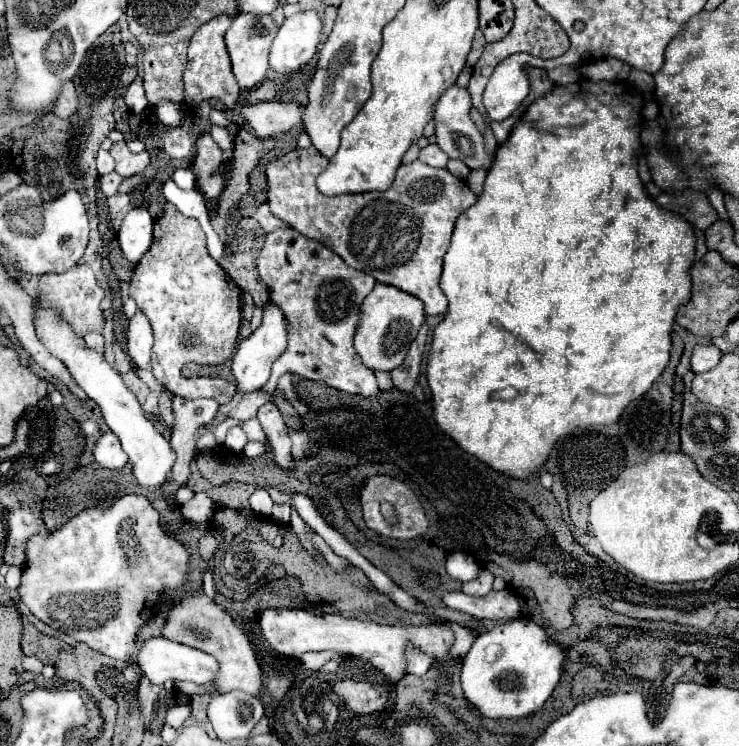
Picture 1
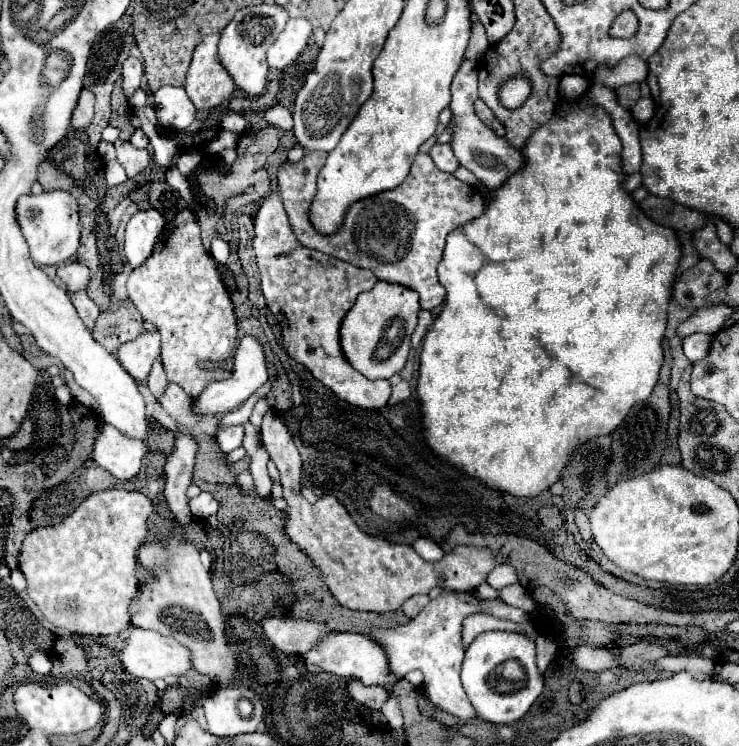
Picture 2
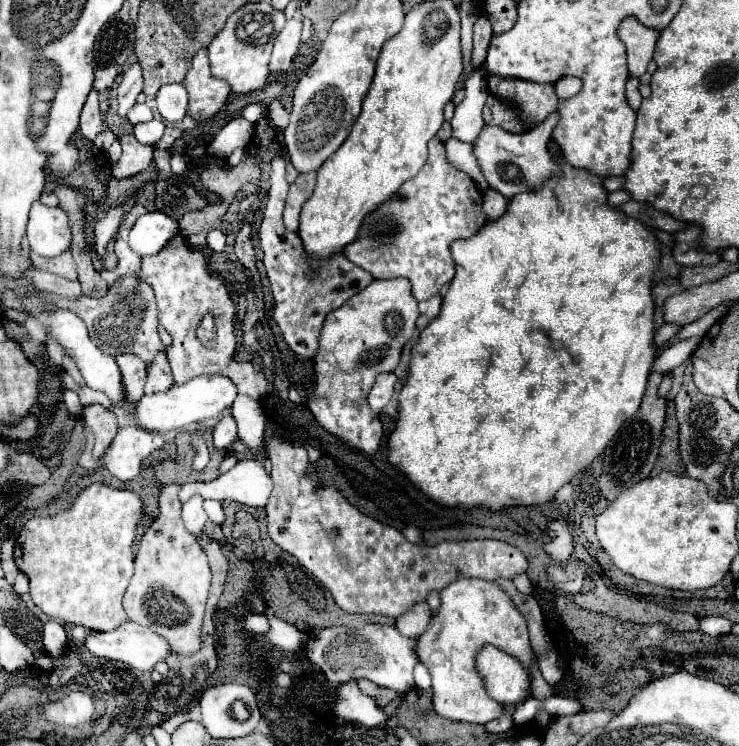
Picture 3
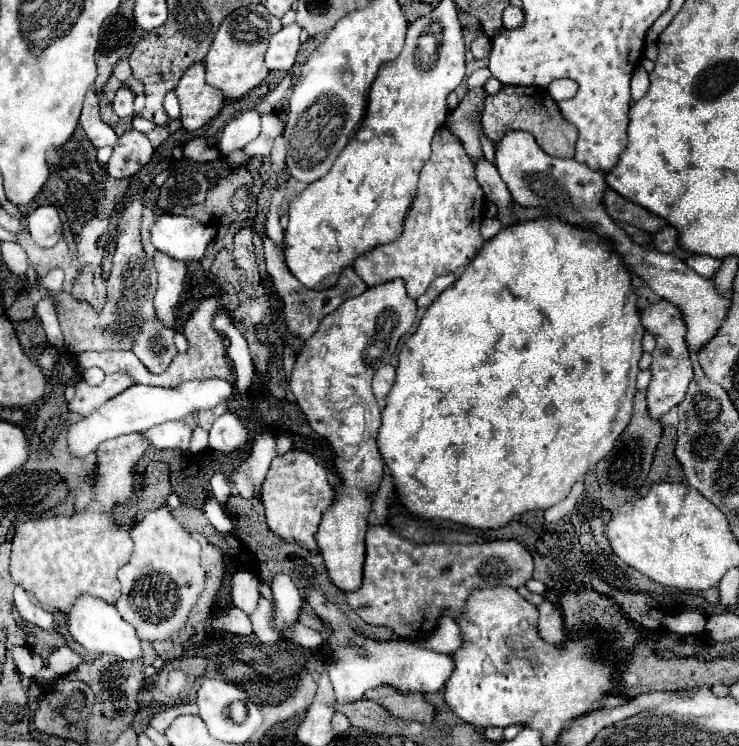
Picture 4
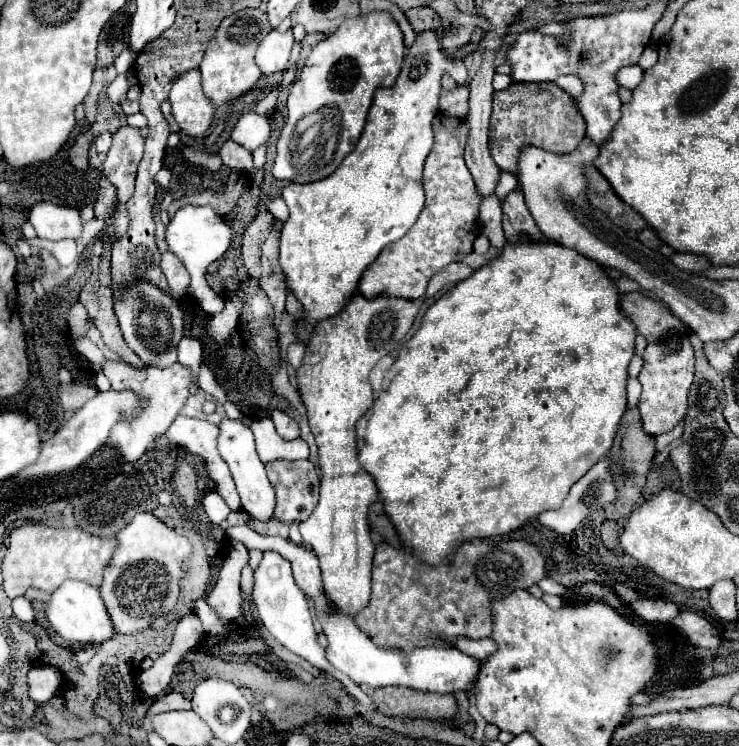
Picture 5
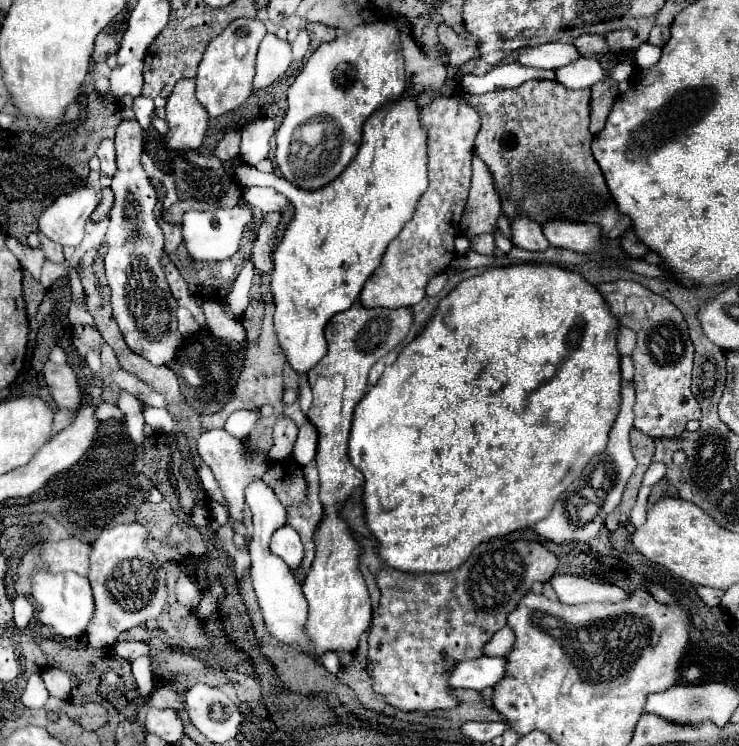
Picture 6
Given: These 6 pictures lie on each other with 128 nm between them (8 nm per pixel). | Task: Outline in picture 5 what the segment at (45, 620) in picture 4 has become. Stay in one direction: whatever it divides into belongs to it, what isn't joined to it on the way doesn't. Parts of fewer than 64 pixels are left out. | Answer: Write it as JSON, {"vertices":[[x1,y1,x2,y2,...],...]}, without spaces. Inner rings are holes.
{"vertices":[[24,596,20,598,14,598,12,602,12,608,14,608,14,616,22,622,34,622,36,620,36,610,32,606,32,602]]}

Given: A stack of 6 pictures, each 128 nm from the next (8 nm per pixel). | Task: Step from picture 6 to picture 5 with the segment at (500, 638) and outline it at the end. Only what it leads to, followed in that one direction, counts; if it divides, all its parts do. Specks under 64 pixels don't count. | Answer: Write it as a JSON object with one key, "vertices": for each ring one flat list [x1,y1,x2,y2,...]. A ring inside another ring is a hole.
{"vertices":[[458,636,456,638,456,648,472,658,478,658,482,660,482,656,488,656,492,654,492,650,496,648,496,644,492,644,490,638,480,638,480,640,472,640,472,638,466,638,466,636]]}

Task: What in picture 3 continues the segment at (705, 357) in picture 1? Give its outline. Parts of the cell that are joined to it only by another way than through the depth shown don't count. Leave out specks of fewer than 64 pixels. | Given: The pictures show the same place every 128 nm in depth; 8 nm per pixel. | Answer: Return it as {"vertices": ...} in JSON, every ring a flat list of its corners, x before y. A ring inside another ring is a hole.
{"vertices":[[688,338,688,340,682,340,682,342,676,342,672,344,668,350,664,350,658,360,654,362,654,368,652,370,672,370,676,366,680,366,682,362,690,360,694,350,700,346,700,338]]}

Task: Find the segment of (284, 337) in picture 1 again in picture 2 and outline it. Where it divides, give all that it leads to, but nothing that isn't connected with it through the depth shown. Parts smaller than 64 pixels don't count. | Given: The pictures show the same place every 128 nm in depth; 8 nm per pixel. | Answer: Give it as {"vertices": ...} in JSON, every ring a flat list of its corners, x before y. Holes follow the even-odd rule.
{"vertices":[[244,336,236,348,234,368,230,380,212,382,200,396,196,396,196,408,202,414,226,414,242,406,264,382,268,380,268,366,266,366,266,352,264,346,254,336]]}

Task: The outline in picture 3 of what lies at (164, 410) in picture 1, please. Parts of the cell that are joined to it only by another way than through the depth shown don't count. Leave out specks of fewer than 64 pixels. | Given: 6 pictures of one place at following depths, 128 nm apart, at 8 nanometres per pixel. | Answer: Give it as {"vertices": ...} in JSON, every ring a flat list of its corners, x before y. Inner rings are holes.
{"vertices":[[138,278,116,280,104,298,80,296,76,302,72,302,56,294,46,294,46,296,54,304,60,304,60,308,68,308,76,312,84,320,94,344,102,352,108,352,110,356,136,352,140,358,146,358,146,362,150,362,164,348,156,332,158,318,156,318,156,302,154,302,152,290,146,284,140,284]]}

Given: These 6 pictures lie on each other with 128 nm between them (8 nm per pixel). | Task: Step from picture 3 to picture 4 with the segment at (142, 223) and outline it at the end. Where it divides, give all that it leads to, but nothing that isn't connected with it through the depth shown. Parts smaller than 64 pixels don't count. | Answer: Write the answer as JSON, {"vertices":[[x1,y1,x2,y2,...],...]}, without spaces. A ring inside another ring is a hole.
{"vertices":[[162,214,150,226,150,242,156,250,184,262,198,262,208,244,214,240,216,228,200,224,196,218]]}

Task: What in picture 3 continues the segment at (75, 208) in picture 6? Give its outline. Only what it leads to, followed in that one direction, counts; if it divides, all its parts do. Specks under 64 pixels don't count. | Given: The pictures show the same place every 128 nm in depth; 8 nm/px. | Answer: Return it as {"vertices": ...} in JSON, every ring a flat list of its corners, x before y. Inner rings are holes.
{"vertices":[[34,202,28,222,28,244,34,254,44,258,54,258,70,250,72,230,68,226,68,214,60,206,50,208]]}

